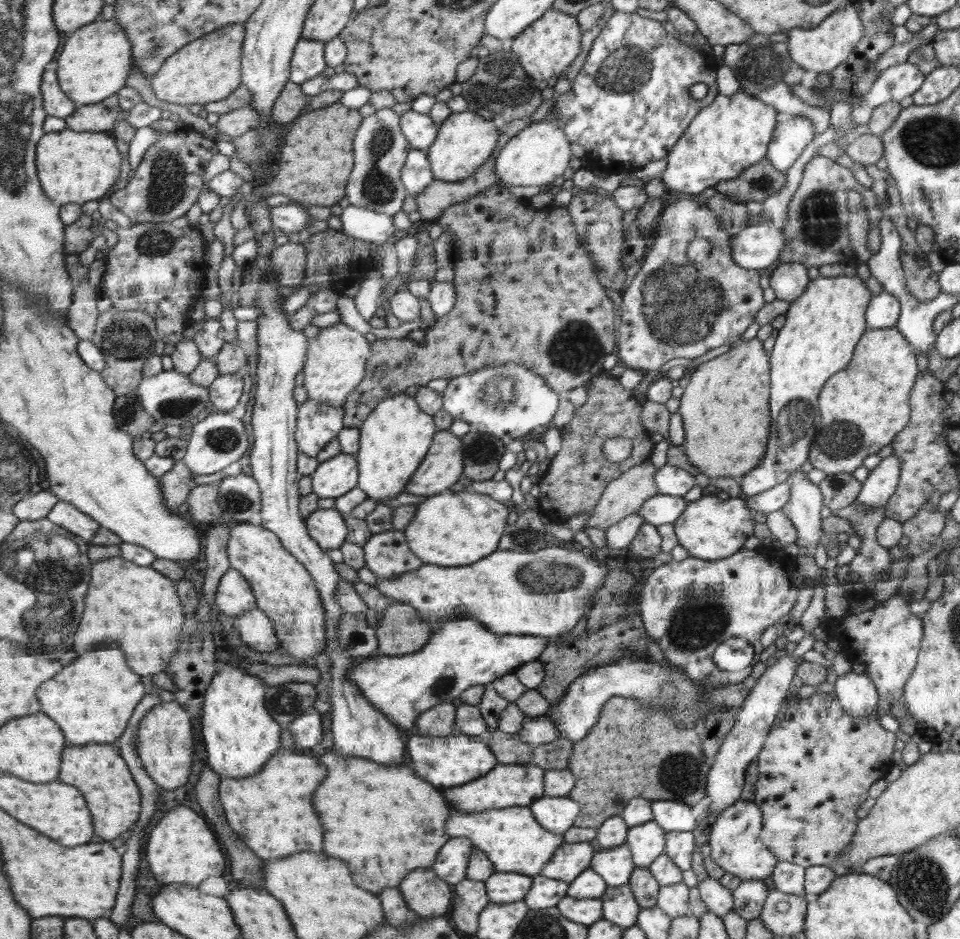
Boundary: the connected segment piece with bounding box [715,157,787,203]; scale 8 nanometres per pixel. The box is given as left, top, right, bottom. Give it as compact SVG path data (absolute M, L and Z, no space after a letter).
M764 157L760 162L743 170L736 178L718 182L715 189L739 203L752 200L762 203L780 192L785 183L786 172L780 171Z

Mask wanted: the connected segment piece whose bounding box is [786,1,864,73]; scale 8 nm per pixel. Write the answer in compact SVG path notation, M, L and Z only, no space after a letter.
M852 1L845 3L842 10L834 11L827 19L811 29L793 28L787 31L788 48L791 49L792 62L800 67L814 72L831 72L854 50L854 47L863 39L864 27L859 9Z

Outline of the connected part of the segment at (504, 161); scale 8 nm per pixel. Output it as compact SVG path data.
M548 120L531 123L504 144L495 158L496 172L504 186L542 186L562 176L572 158L567 134Z

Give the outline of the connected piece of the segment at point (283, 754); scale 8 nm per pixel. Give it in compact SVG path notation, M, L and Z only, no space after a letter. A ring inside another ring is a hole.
M280 749L254 775L240 780L224 777L221 798L234 830L256 856L282 858L300 850L318 852L322 850L322 826L312 808L312 792L326 775L328 768L320 766L316 758Z

